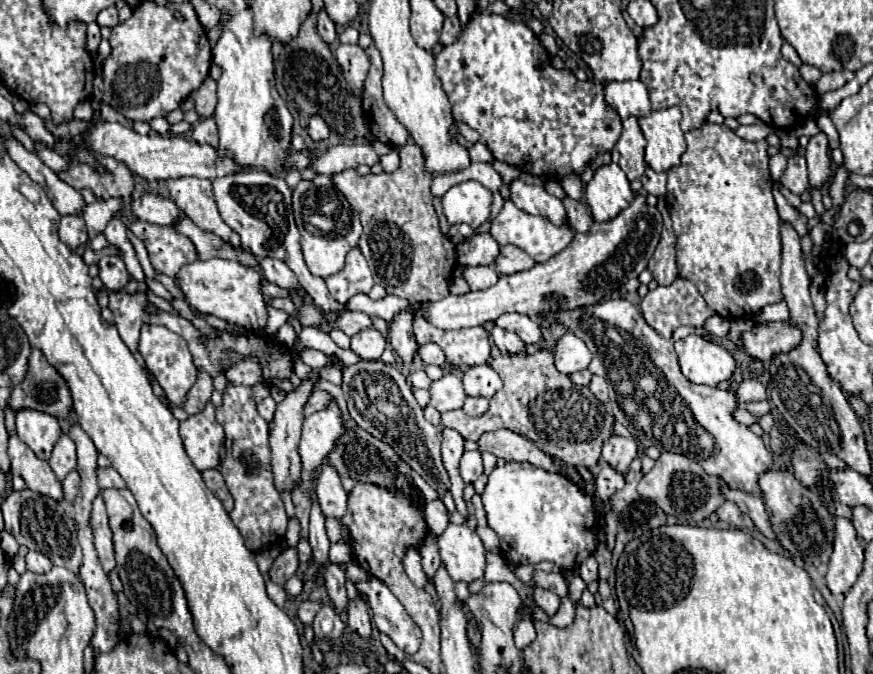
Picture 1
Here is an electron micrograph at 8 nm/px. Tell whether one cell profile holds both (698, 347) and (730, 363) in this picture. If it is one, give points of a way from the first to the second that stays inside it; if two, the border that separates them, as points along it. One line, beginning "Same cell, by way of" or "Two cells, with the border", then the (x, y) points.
Same cell, by way of (698, 358)

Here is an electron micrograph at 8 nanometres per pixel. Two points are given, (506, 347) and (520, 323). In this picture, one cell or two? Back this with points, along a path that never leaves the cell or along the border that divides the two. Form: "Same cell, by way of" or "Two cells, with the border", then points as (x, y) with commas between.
Two cells, with the border (494, 324), (496, 326), (499, 326), (500, 328), (503, 328), (504, 330), (515, 332), (522, 339), (522, 342), (524, 342), (524, 344), (527, 345)

